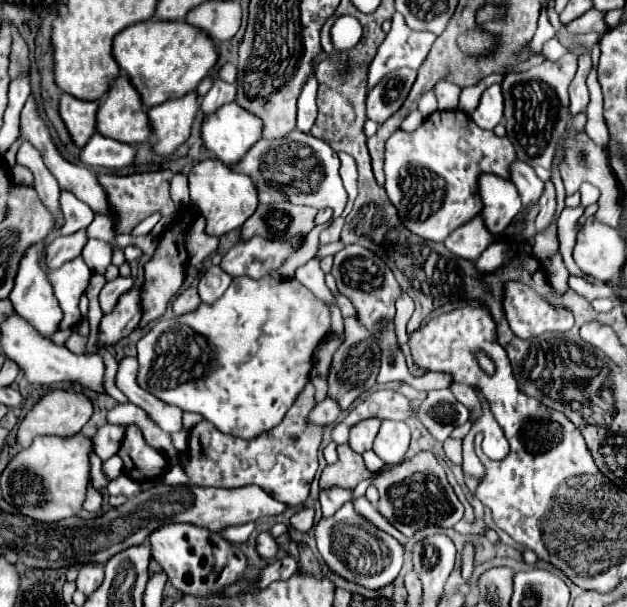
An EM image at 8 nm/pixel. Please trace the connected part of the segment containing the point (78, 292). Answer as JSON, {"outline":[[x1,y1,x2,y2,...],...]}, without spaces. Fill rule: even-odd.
{"outline":[[76,257,74,261,68,261,58,269,46,269,46,273,48,273,54,295,64,313,60,329,78,325,78,321,82,319,82,315,78,311,78,301,88,287,92,271,88,269,88,265,84,263,82,257]]}

